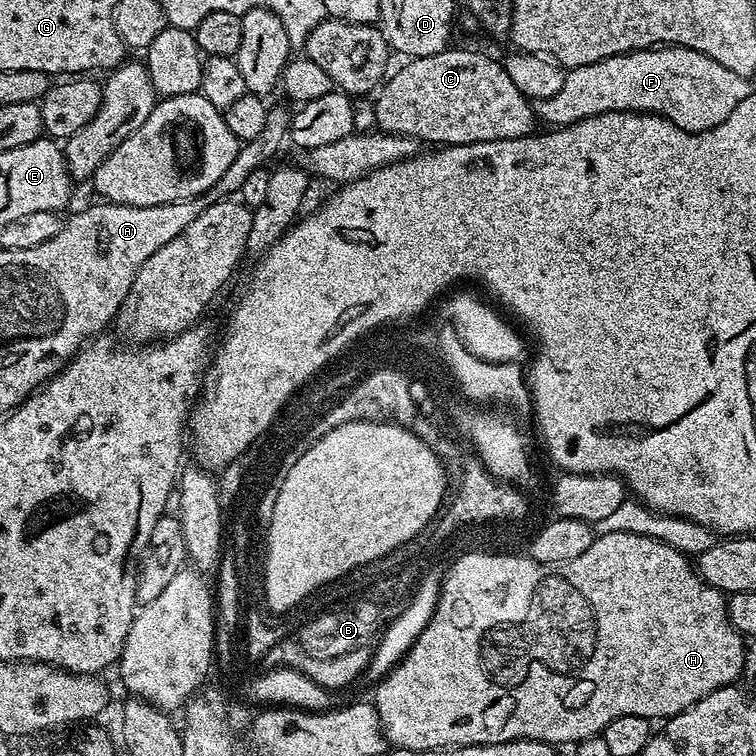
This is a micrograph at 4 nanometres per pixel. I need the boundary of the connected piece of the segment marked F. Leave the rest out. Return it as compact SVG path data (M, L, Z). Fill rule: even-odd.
M657 46L624 52L620 56L602 58L598 62L590 62L590 66L569 68L564 73L562 90L545 100L535 101L537 117L548 126L563 126L582 122L591 116L607 112L653 112L655 116L664 116L674 126L687 132L705 132L730 118L734 114L734 106L742 102L742 98L753 95L749 77L734 74L734 70L726 70L719 62L714 62L706 54L698 50L690 50L679 46Z

